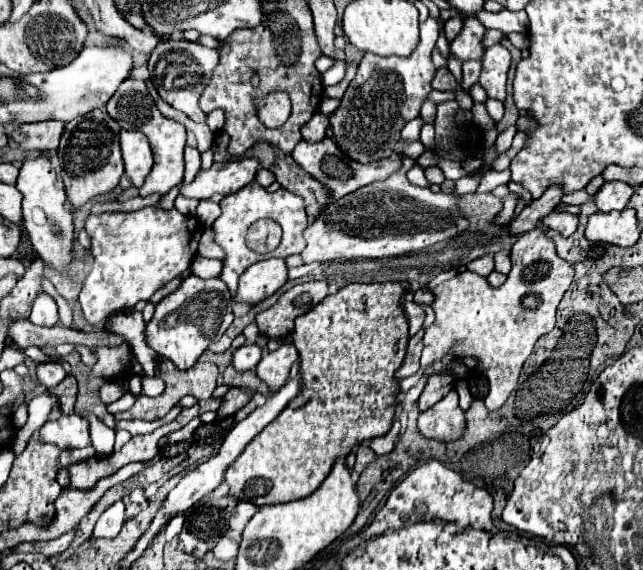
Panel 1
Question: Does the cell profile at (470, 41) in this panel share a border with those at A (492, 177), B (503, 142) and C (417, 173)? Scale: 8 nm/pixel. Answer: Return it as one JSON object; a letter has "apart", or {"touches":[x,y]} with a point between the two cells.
{"A":"apart","B":"apart","C":"apart"}

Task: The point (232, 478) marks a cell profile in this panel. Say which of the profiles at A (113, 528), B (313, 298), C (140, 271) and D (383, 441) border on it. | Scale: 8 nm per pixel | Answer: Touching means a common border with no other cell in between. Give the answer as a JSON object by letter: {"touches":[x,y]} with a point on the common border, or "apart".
{"A":"apart","B":{"touches":[305,313]},"C":"apart","D":{"touches":[384,433]}}

